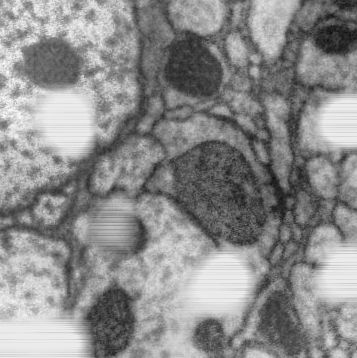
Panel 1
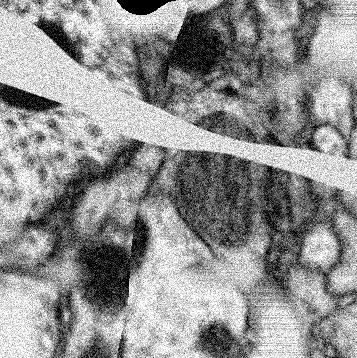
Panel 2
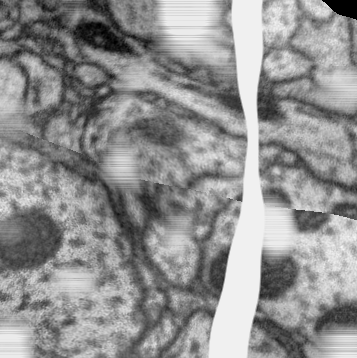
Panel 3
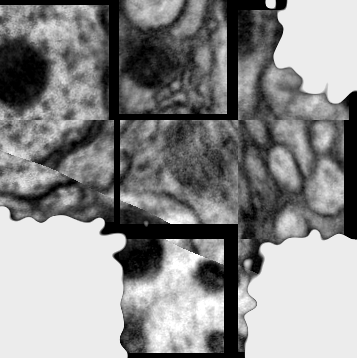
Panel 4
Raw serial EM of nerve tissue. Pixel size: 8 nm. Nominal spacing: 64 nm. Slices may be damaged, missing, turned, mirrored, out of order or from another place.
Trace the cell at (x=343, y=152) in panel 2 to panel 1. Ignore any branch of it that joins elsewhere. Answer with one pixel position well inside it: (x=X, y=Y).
(x=323, y=176)

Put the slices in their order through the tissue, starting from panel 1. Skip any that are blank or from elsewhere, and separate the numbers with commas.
1, 2, 4, 3

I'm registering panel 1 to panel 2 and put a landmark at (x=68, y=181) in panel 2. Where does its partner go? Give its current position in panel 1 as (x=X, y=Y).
(x=80, y=160)

